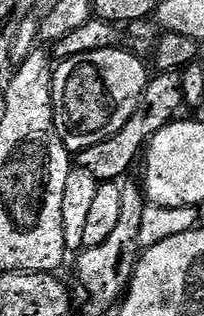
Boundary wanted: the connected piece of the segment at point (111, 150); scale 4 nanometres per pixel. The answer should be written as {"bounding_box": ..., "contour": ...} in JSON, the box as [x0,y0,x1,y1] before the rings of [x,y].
{"bounding_box":[77,71,183,181],"contour":[[[177,71],[160,72],[148,82],[144,90],[143,100],[140,107],[135,110],[133,116],[115,135],[96,140],[92,145],[86,146],[77,161],[78,166],[83,168],[90,176],[95,175],[99,181],[118,180],[120,176],[134,163],[138,153],[142,152],[144,145],[150,140],[152,134],[163,129],[174,117],[183,101],[183,89],[181,87],[182,74]]]}

